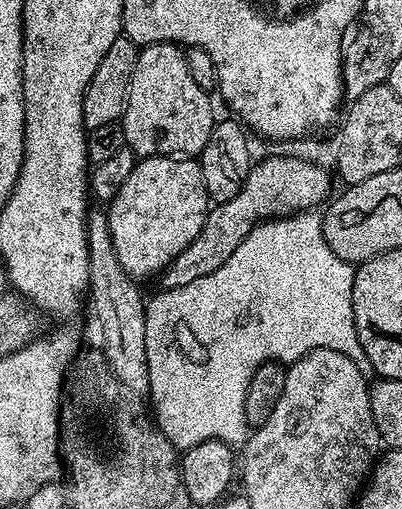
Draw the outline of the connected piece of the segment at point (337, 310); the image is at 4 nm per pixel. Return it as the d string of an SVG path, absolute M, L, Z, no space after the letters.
M316 211L296 212L294 216L282 216L275 220L266 220L263 224L256 224L247 238L235 246L231 258L219 266L211 274L203 278L195 278L195 282L187 282L187 286L178 288L166 288L157 290L145 301L145 345L147 346L147 370L149 371L149 395L153 400L153 412L155 423L179 450L199 446L199 442L218 440L230 446L244 445L251 435L251 429L245 417L245 399L247 398L247 386L251 382L251 374L259 366L263 366L268 360L278 361L286 366L306 356L311 350L322 348L323 350L339 350L339 354L347 354L355 366L359 366L359 374L367 378L374 375L371 362L367 354L363 354L363 346L359 342L359 334L355 330L355 318L353 317L353 273L354 265L347 264L323 238L323 226L321 216Z

